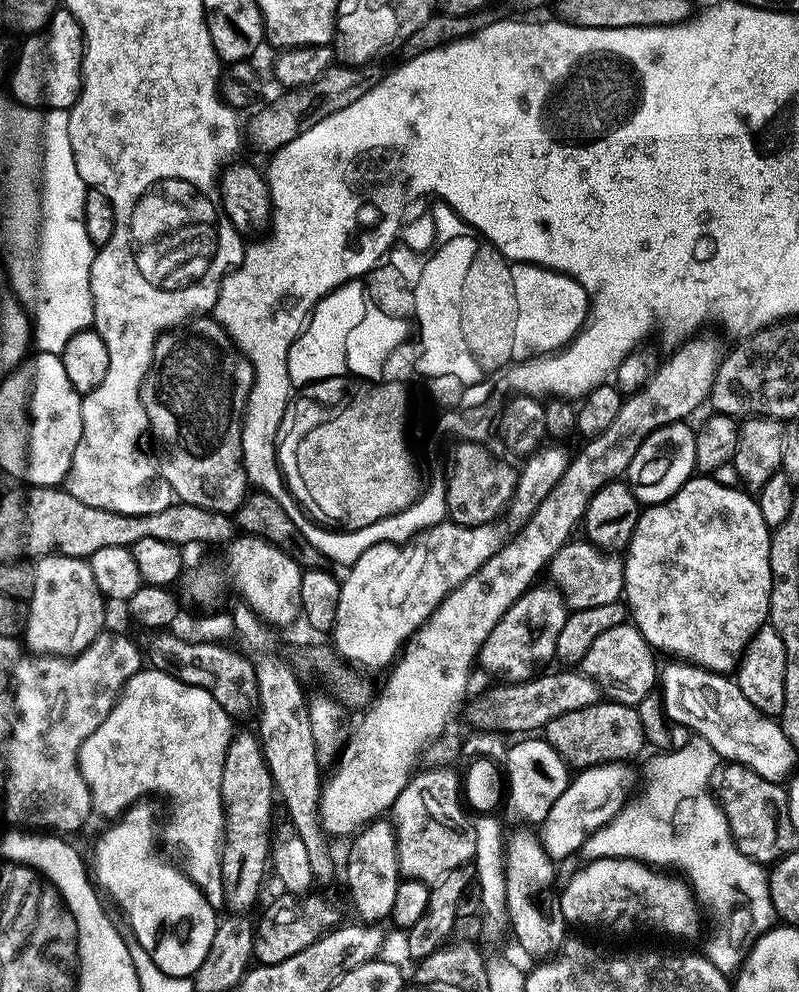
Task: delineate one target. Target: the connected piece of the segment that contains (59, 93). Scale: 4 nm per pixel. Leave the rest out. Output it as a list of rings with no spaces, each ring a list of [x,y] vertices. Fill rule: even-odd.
[[[57,10],[45,28],[29,35],[25,40],[28,41],[24,45],[19,45],[18,55],[10,73],[12,99],[28,108],[71,109],[80,96],[80,67],[84,61],[84,35],[74,14]]]

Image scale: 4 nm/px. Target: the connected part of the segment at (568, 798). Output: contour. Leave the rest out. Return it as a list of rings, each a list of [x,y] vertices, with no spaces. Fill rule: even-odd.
[[[627,763],[618,764],[599,764],[593,768],[585,768],[575,773],[574,779],[569,783],[568,789],[550,806],[550,814],[546,814],[544,823],[539,825],[538,835],[540,845],[546,850],[548,857],[553,862],[561,862],[567,856],[576,856],[580,848],[586,842],[588,836],[593,836],[604,824],[608,824],[620,812],[620,809],[628,802],[632,789],[634,776]]]

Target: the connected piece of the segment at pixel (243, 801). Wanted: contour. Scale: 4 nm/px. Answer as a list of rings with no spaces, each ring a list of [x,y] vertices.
[[[237,733],[230,742],[220,793],[224,803],[224,838],[220,846],[224,908],[232,914],[248,914],[260,896],[264,871],[267,873],[270,868],[268,831],[272,828],[272,796],[274,800],[271,770],[253,733]]]

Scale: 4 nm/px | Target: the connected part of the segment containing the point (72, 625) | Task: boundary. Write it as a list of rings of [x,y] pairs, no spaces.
[[[51,554],[39,557],[34,567],[34,590],[31,599],[27,601],[27,635],[40,639],[41,653],[65,658],[77,656],[106,628],[106,599],[94,580],[89,561],[78,556]]]

